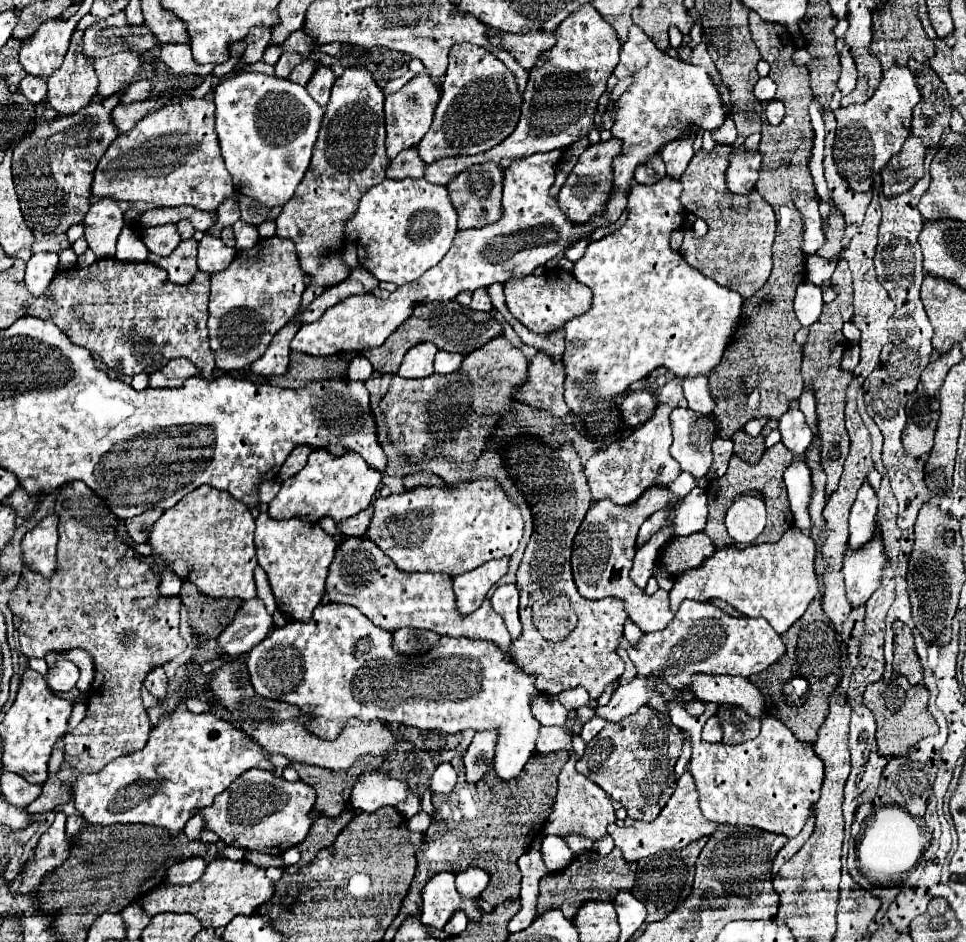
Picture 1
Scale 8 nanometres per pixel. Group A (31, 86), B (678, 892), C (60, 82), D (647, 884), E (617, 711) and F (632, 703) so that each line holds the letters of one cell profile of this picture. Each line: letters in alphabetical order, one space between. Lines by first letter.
A
B D
C
E F

